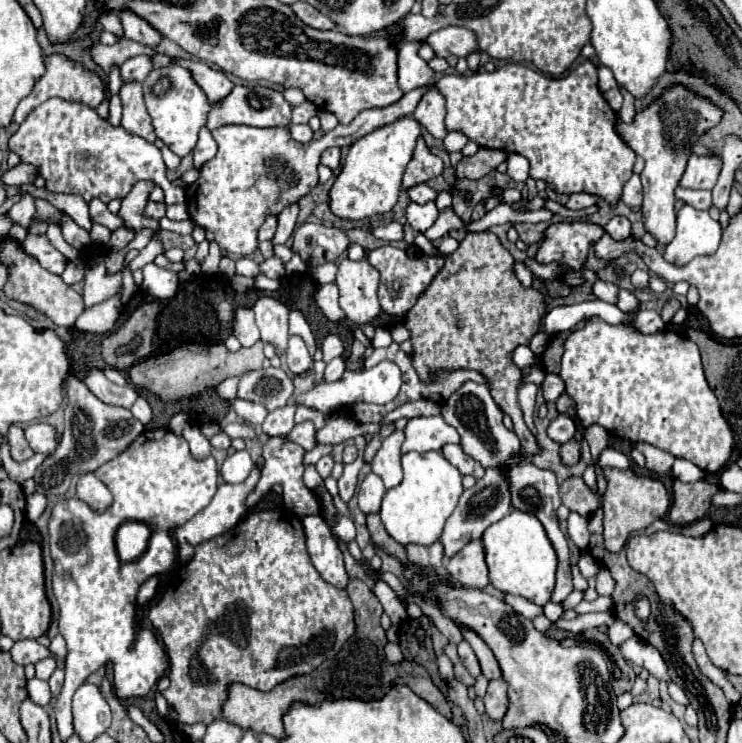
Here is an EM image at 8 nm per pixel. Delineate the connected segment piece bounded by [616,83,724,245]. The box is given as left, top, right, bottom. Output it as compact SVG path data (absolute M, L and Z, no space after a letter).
M674 83L664 89L664 93L654 99L646 109L634 115L632 123L624 123L618 115L616 133L628 143L630 149L636 151L636 155L644 157L646 167L640 173L642 185L644 185L644 203L642 203L642 215L646 231L650 231L660 245L666 245L672 241L674 227L676 227L676 187L684 175L690 149L700 141L700 137L712 129L716 123L720 123L724 111L712 103L708 97L698 95L696 91L684 87L682 83Z

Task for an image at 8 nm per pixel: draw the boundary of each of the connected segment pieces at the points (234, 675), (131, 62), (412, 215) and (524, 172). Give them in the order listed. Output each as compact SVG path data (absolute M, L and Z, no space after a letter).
M254 511L246 519L242 519L231 531L226 531L224 535L218 535L216 539L208 539L208 541L196 545L192 559L178 567L178 571L172 577L172 585L168 587L168 591L164 593L160 603L150 609L148 617L154 625L154 629L158 631L160 639L166 647L168 659L170 659L170 671L168 671L170 687L162 693L162 697L168 701L170 707L174 707L180 725L194 725L194 723L208 725L208 723L212 723L220 715L220 707L222 707L222 703L226 699L226 691L228 691L226 685L230 685L230 683L244 683L252 689L270 691L272 687L276 687L278 683L282 683L294 675L310 673L322 661L334 659L338 655L338 651L344 647L344 643L356 631L354 607L352 607L352 601L348 599L348 593L344 589L332 587L330 583L324 583L322 575L316 571L316 567L312 567L312 561L310 561L310 555L306 549L306 535L304 535L302 521L296 515L292 515L292 511Z
M144 55L132 57L132 59L128 59L128 61L120 67L120 75L122 75L122 81L124 81L124 83L130 83L130 81L142 83L150 71L152 71L152 63L150 63L150 59L144 57Z
M428 201L424 205L418 205L418 203L410 203L406 207L406 219L408 223L412 225L414 231L420 231L424 233L438 217L438 207L434 201Z
M508 153L508 175L514 181L526 181L530 177L530 163L528 159L524 159L524 155L516 155L516 153Z

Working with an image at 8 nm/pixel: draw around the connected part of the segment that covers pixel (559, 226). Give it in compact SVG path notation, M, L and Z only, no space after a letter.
M560 221L560 223L552 223L546 231L544 231L544 239L536 251L536 261L546 265L546 263L558 263L564 273L562 273L562 281L568 287L578 287L584 283L582 271L584 271L584 263L588 257L588 249L592 247L592 243L596 243L596 239L600 239L604 235L604 227L598 223L590 223L590 221Z

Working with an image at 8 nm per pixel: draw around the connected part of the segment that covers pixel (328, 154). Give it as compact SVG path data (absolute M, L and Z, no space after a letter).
M334 147L334 149L324 151L324 153L322 153L320 163L322 163L322 165L326 165L326 167L330 167L330 169L340 167L340 149L336 149L336 147Z

